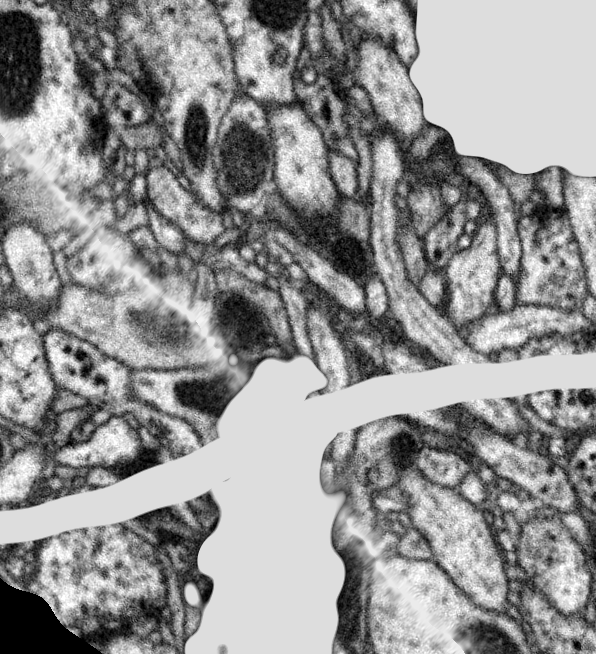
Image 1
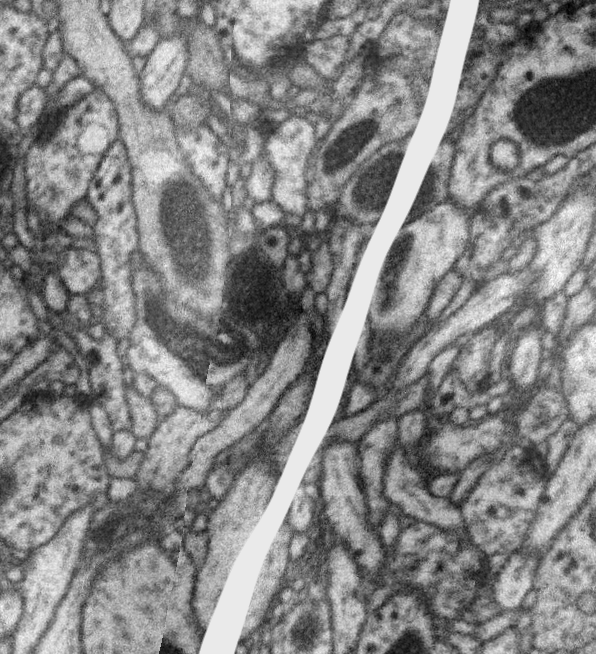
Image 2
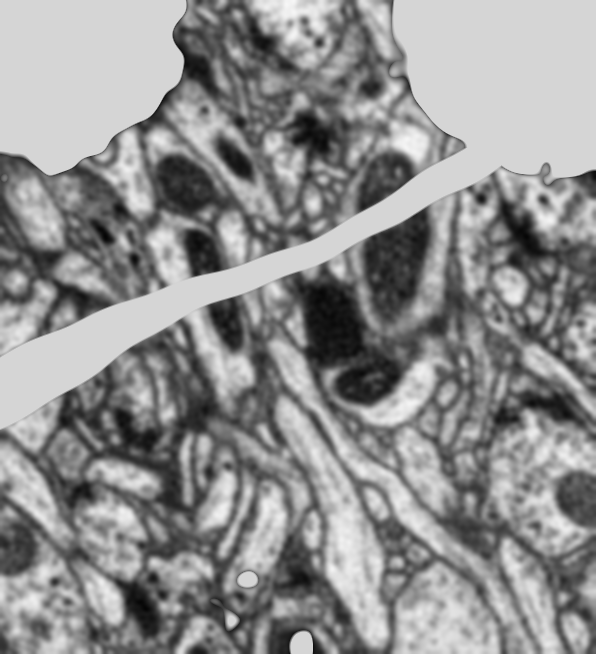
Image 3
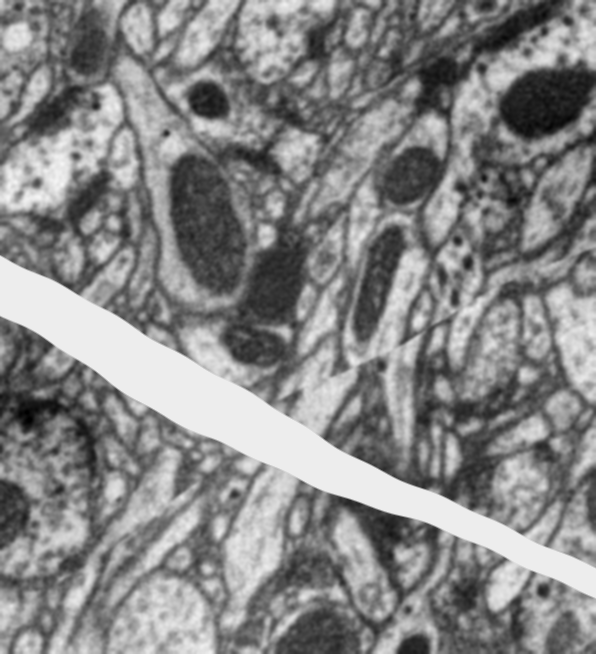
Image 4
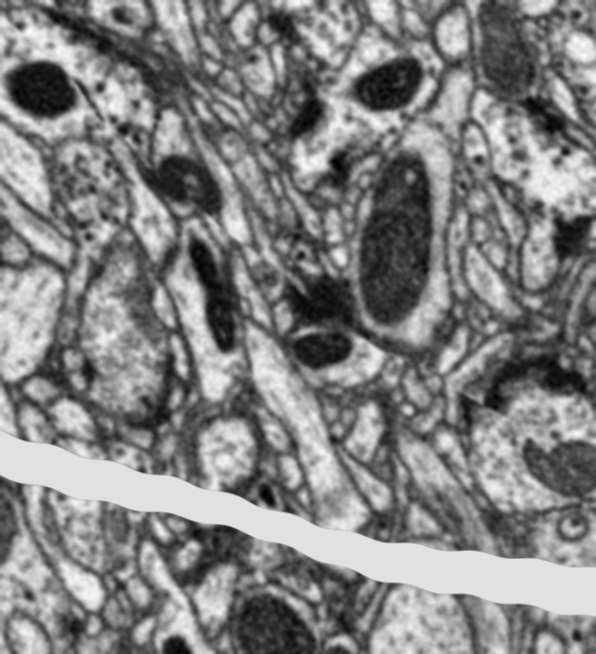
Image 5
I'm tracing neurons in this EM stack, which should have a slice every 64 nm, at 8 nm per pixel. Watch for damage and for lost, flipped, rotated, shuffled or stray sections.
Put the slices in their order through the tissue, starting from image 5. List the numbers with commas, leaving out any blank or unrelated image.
5, 4, 3, 2, 1

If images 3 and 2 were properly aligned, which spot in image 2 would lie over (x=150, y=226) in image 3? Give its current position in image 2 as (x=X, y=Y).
(x=454, y=231)

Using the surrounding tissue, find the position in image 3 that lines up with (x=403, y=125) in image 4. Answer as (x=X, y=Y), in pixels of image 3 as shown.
(x=184, y=130)

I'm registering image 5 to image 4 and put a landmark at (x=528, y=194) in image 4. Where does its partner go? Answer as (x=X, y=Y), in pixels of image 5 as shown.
(x=50, y=174)

